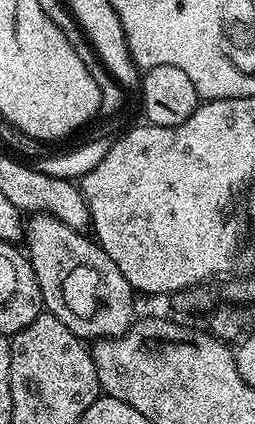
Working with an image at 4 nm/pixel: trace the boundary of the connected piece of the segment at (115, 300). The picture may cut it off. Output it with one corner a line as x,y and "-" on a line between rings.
34,213
23,225
23,249
35,271
35,279
39,279
44,308
75,336
82,339
122,337
133,324
135,291
127,283
127,279
123,279
123,271
119,271
119,267
111,263
111,255
107,255
107,251
103,251
92,236
86,235
80,229
67,227
67,223
46,213

